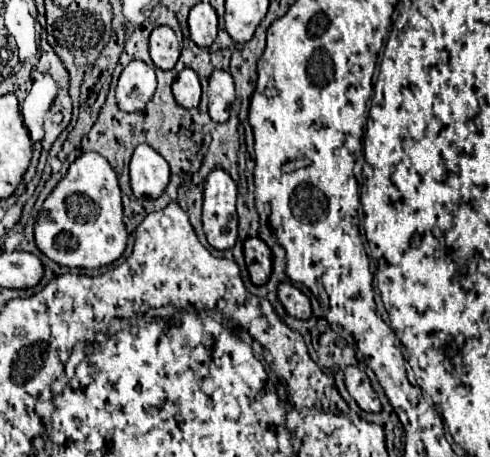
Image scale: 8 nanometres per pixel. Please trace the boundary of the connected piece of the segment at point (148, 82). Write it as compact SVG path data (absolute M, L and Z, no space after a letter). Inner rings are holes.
M141 60L129 62L117 82L115 98L123 112L143 110L157 88L155 70Z

